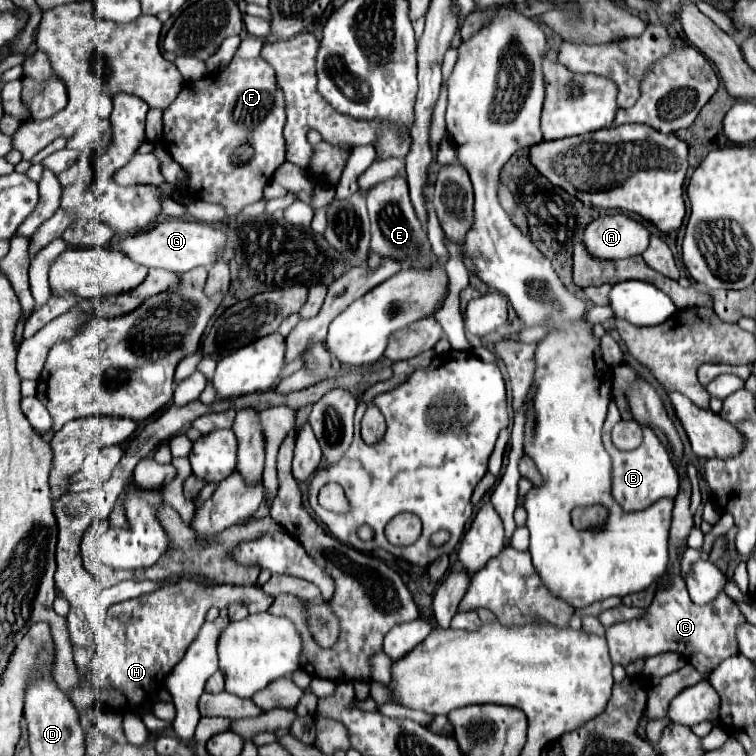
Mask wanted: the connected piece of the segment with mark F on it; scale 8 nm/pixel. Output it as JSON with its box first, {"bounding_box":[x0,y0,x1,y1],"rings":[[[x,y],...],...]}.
{"bounding_box":[163,58,285,216],"rings":[[[233,58],[231,64],[217,72],[217,74],[209,74],[203,76],[197,82],[187,82],[183,86],[183,90],[179,92],[179,96],[163,110],[163,144],[167,148],[167,152],[171,154],[171,158],[175,162],[181,164],[181,168],[189,174],[189,192],[195,198],[201,198],[205,202],[215,202],[215,204],[223,204],[227,210],[227,216],[237,216],[241,208],[245,208],[247,204],[253,204],[257,200],[263,198],[263,188],[265,184],[273,178],[273,172],[285,162],[285,138],[283,138],[283,126],[285,126],[285,100],[283,100],[283,92],[279,92],[279,86],[275,84],[275,70],[263,60],[263,58],[251,58],[251,60],[241,60],[241,58]]]}

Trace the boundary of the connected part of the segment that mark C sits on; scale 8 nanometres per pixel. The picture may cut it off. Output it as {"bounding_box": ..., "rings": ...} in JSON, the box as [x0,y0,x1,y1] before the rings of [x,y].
{"bounding_box":[605,560,747,680],"rings":[[[677,560],[677,564],[673,566],[673,584],[667,590],[657,590],[653,604],[647,608],[647,616],[611,624],[605,628],[605,636],[613,664],[627,666],[639,658],[649,658],[661,652],[679,652],[681,656],[687,654],[687,662],[707,680],[707,676],[711,674],[713,668],[717,668],[719,662],[739,652],[737,628],[745,622],[747,620],[741,614],[739,606],[727,594],[719,596],[715,604],[707,606],[691,604]]]}

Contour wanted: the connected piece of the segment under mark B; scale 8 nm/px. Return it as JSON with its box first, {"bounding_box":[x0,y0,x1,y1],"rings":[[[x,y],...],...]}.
{"bounding_box":[603,402,679,512],"rings":[[[611,402],[607,420],[603,424],[603,444],[613,460],[613,498],[617,500],[617,504],[625,512],[635,512],[635,510],[649,508],[651,504],[659,502],[661,498],[673,500],[679,492],[679,476],[677,476],[677,470],[671,466],[667,450],[659,442],[659,438],[651,432],[651,428],[647,428],[645,436],[643,436],[643,444],[631,452],[623,452],[611,442],[611,430],[619,420],[621,420],[619,410],[617,410],[615,402]]]}

